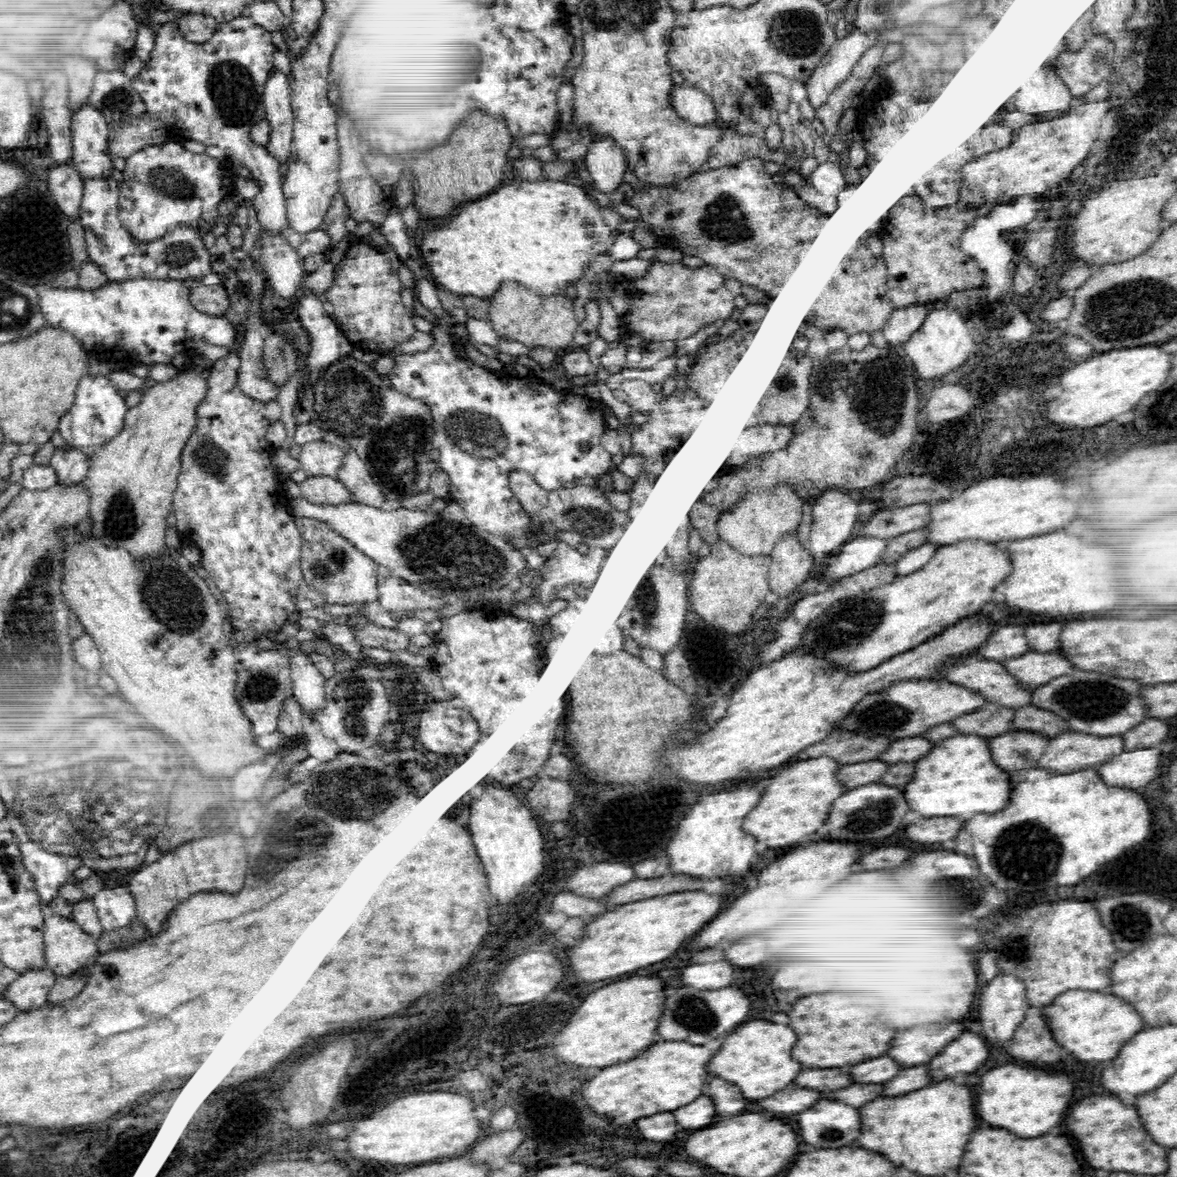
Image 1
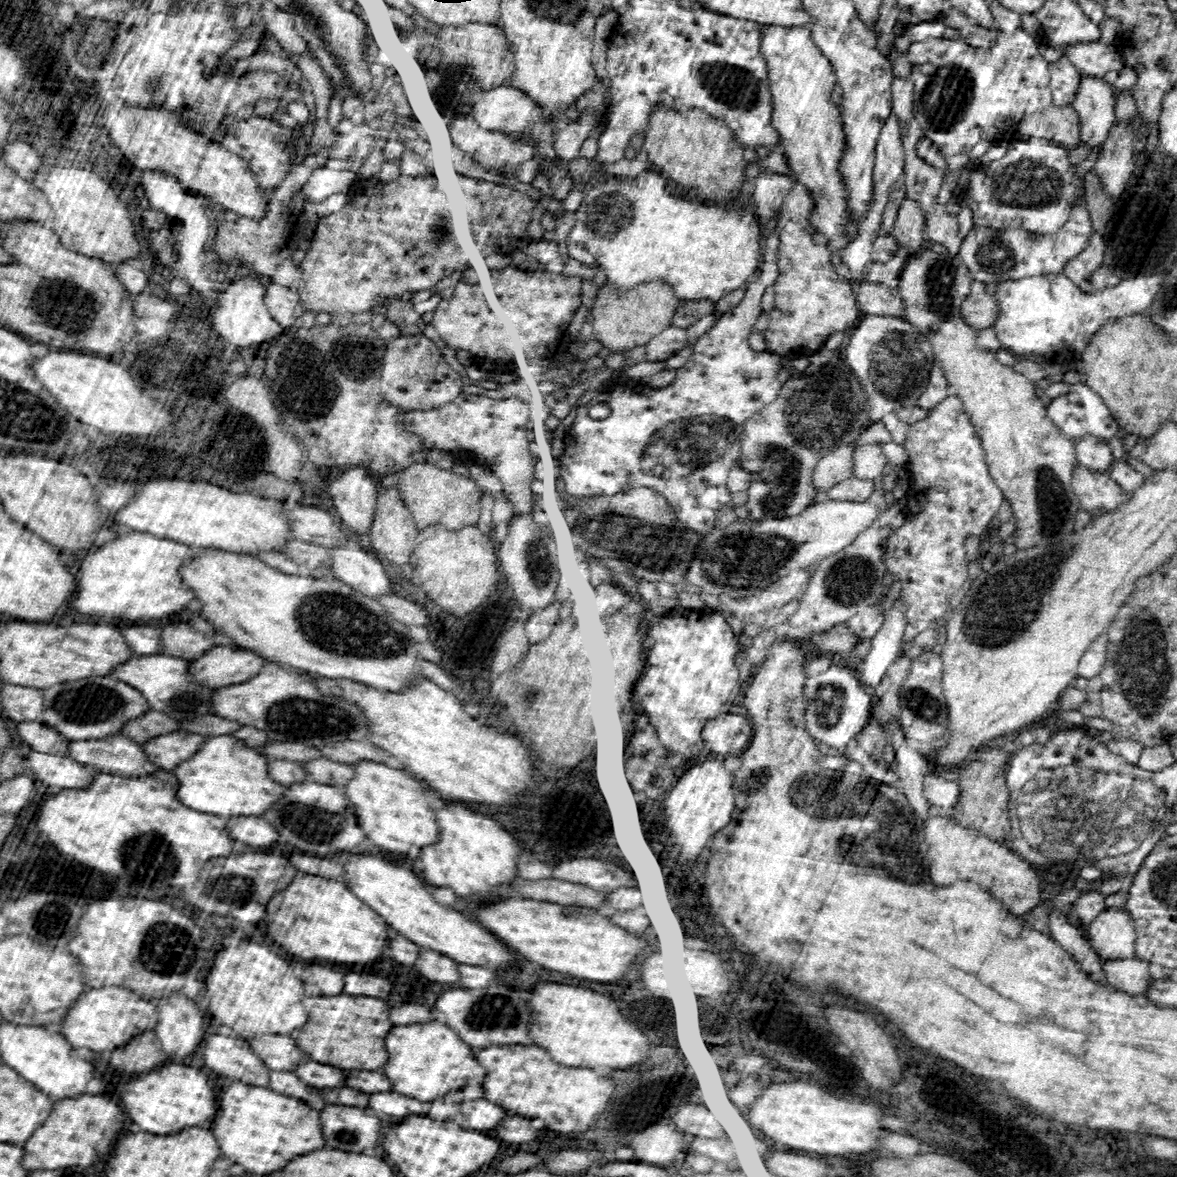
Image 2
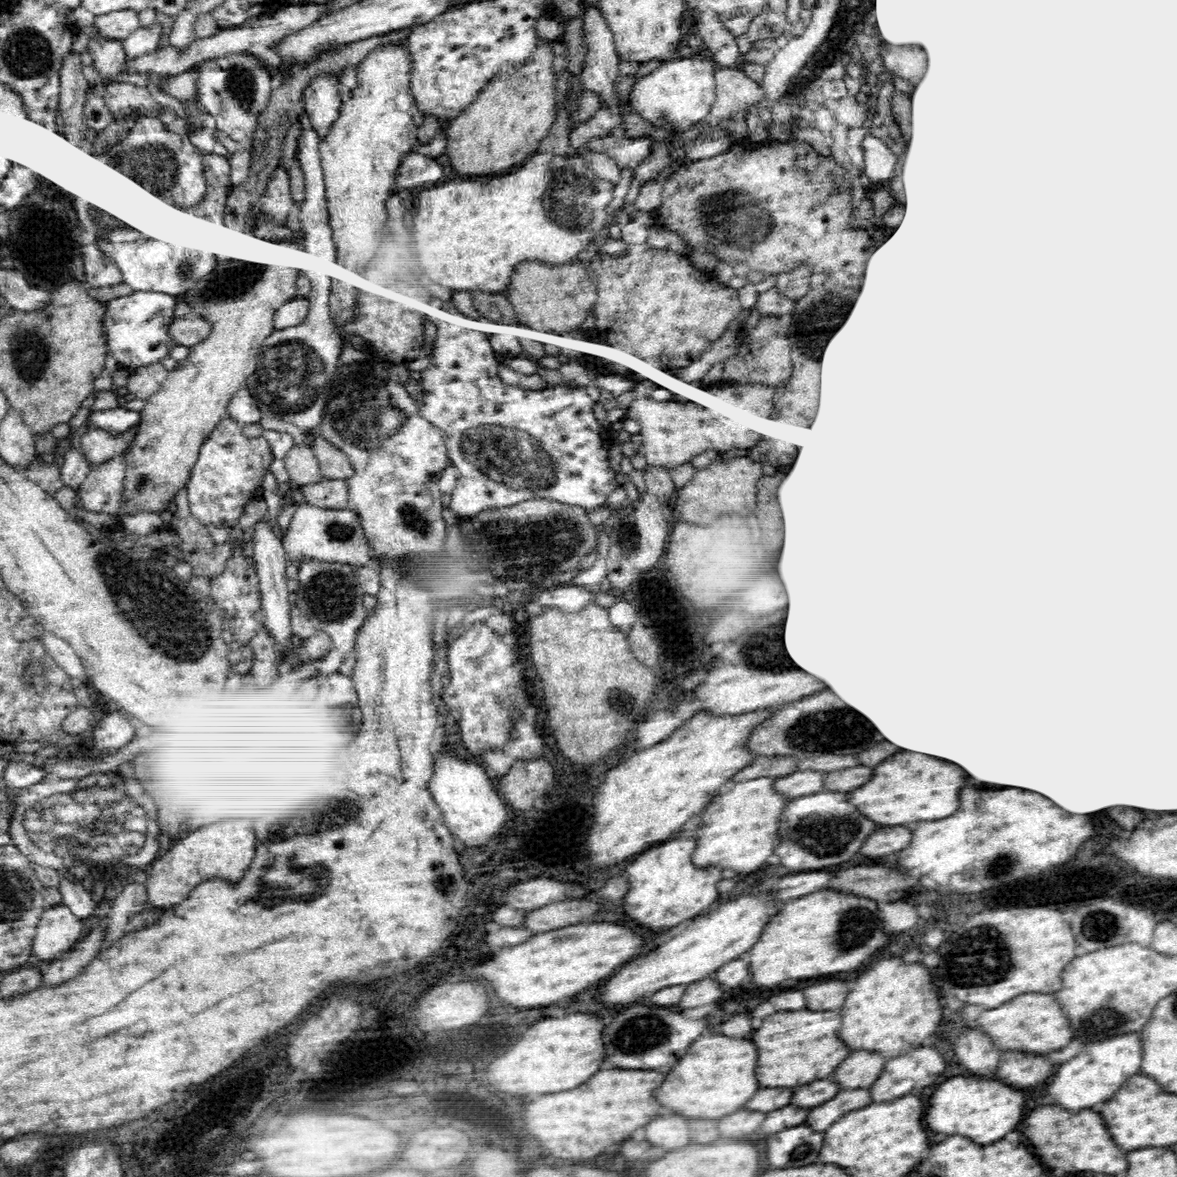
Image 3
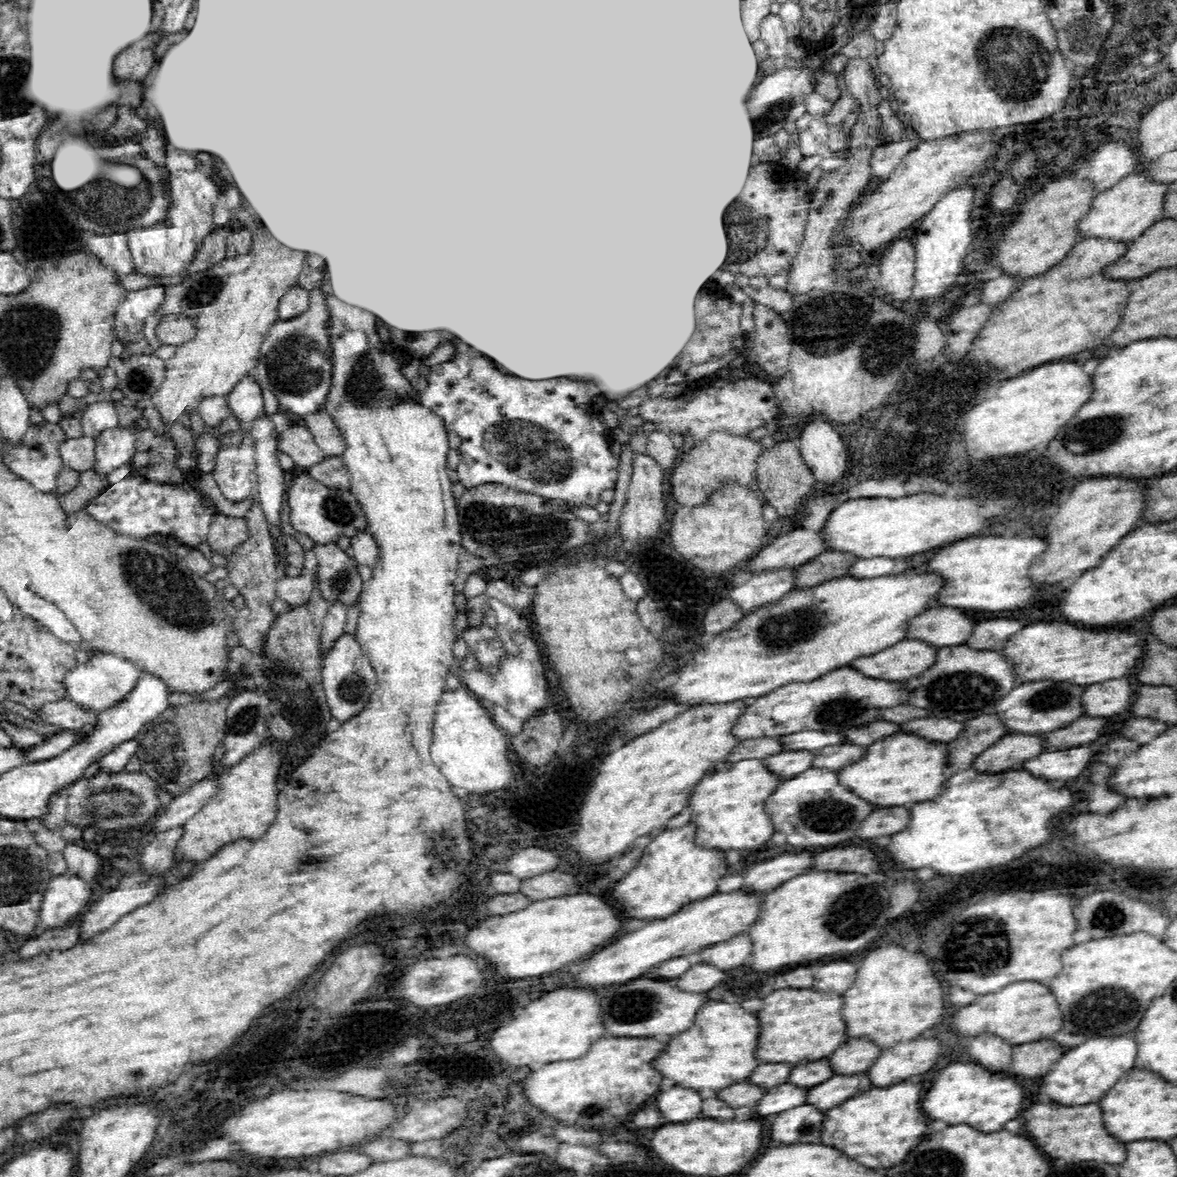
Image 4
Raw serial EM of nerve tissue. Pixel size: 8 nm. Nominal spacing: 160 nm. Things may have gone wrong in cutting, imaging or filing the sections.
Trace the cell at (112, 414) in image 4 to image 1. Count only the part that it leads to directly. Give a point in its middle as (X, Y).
(72, 467)

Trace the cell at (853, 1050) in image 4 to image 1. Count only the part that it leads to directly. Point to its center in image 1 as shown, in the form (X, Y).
(914, 1047)

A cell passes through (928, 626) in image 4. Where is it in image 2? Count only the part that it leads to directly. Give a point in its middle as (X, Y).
(179, 642)

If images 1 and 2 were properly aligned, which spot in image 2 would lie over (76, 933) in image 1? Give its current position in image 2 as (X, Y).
(1094, 938)

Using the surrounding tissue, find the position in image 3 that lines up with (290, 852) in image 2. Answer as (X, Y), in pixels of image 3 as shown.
(863, 861)

